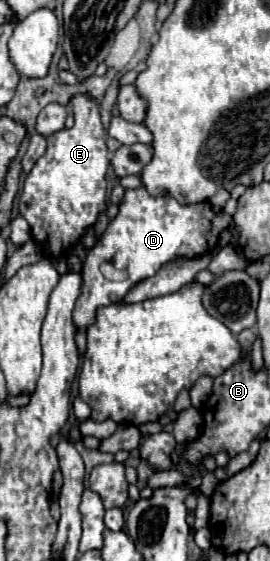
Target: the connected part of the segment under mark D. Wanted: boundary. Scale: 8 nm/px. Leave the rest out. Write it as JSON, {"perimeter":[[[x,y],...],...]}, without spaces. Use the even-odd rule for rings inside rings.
{"perimeter":[[[144,187],[128,189],[118,207],[118,215],[110,221],[106,233],[98,239],[94,249],[86,255],[82,265],[82,293],[76,299],[72,321],[76,329],[86,329],[96,319],[96,309],[102,305],[118,303],[132,289],[132,285],[156,275],[156,271],[176,257],[196,257],[216,249],[218,235],[230,225],[230,217],[214,213],[210,203],[180,205],[168,195],[152,197]],[[112,261],[118,269],[128,269],[126,281],[108,281],[100,273],[100,263]]]}

